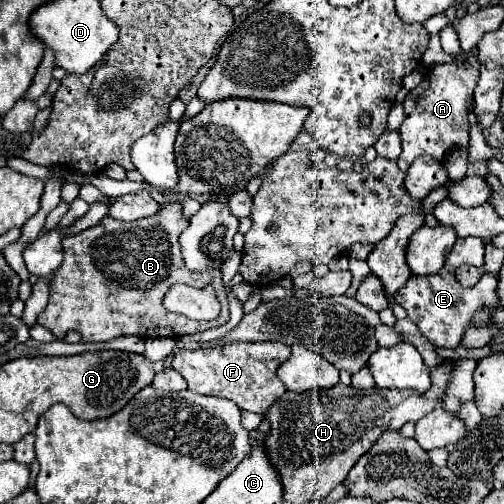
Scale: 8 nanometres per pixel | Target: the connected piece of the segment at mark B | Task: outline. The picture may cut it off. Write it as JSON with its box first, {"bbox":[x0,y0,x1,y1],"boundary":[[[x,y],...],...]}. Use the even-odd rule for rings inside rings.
{"bbox":[38,202,230,342],"boundary":[[[168,202],[162,204],[162,210],[150,218],[122,222],[106,216],[96,226],[76,236],[66,236],[62,240],[64,260],[54,272],[50,300],[38,316],[38,324],[48,328],[56,338],[64,338],[70,330],[74,330],[80,334],[82,342],[106,342],[118,336],[178,338],[224,326],[230,318],[226,290],[222,286],[222,270],[212,270],[212,276],[198,276],[198,272],[186,270],[178,242],[186,226],[188,220],[182,216],[182,204]],[[174,282],[194,288],[212,284],[222,306],[220,316],[210,322],[198,322],[182,314],[168,312],[162,306],[162,298]]]}

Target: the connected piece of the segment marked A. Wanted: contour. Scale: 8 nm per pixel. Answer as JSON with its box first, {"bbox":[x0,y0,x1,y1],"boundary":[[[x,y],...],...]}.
{"bbox":[398,50,480,170],"boundary":[[[478,50],[462,52],[452,62],[434,64],[422,78],[422,82],[408,92],[404,100],[404,124],[400,126],[402,154],[398,156],[398,168],[408,170],[416,156],[428,154],[442,162],[444,154],[454,146],[468,146],[468,112],[472,106],[472,92],[480,78]]]}

